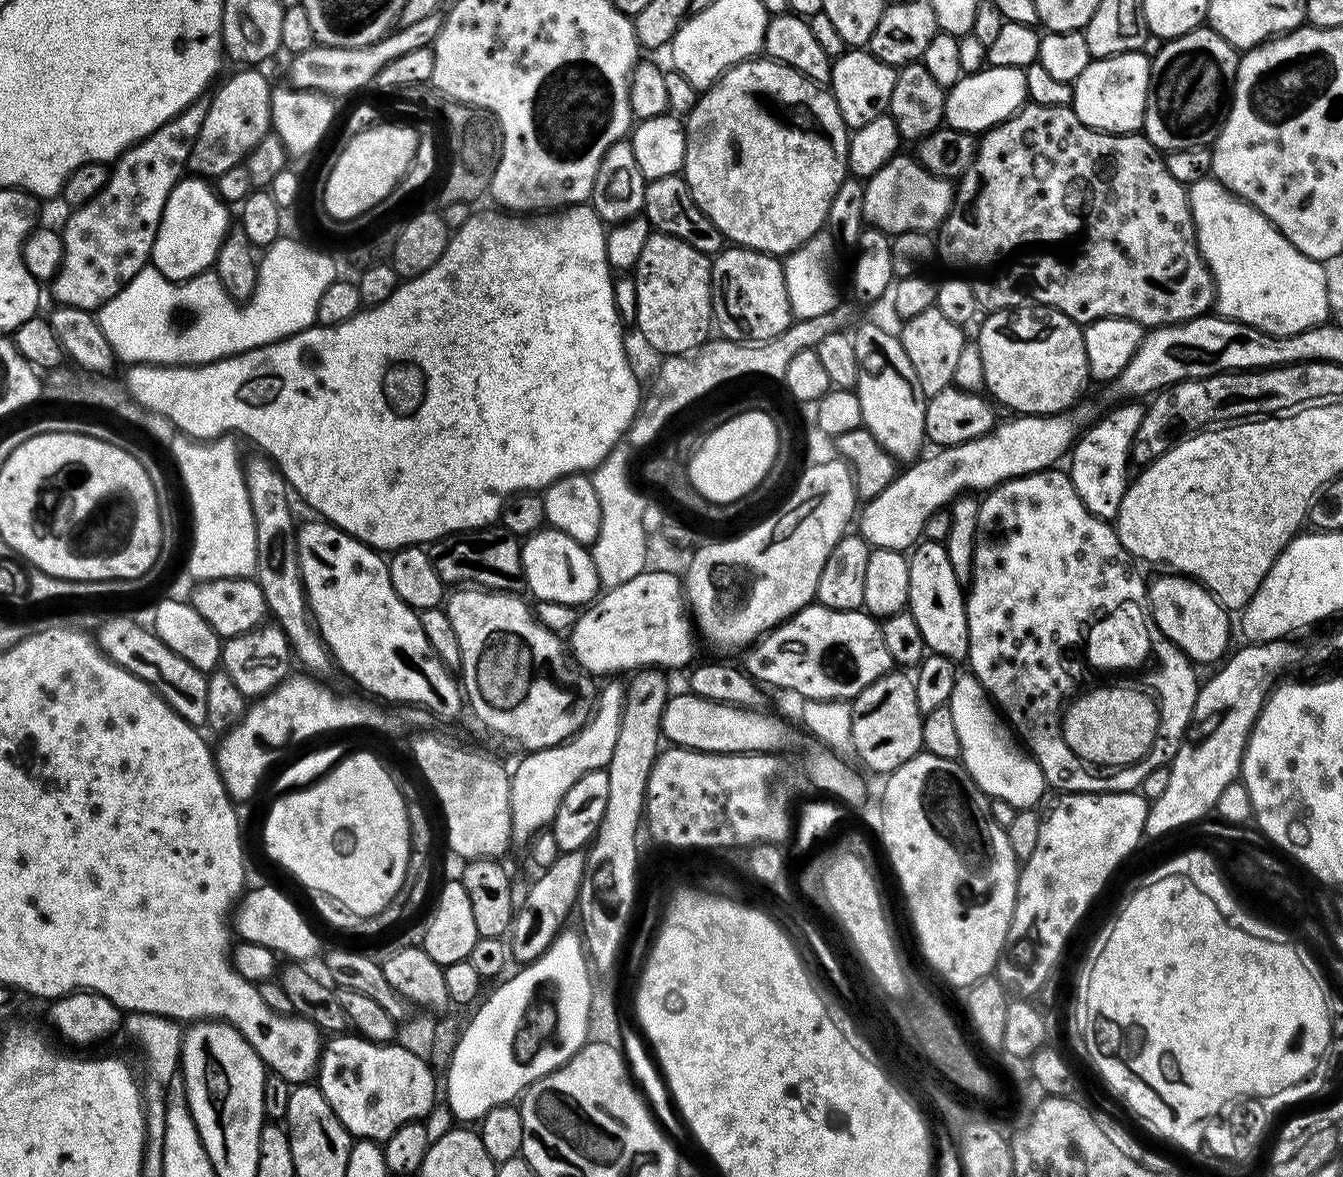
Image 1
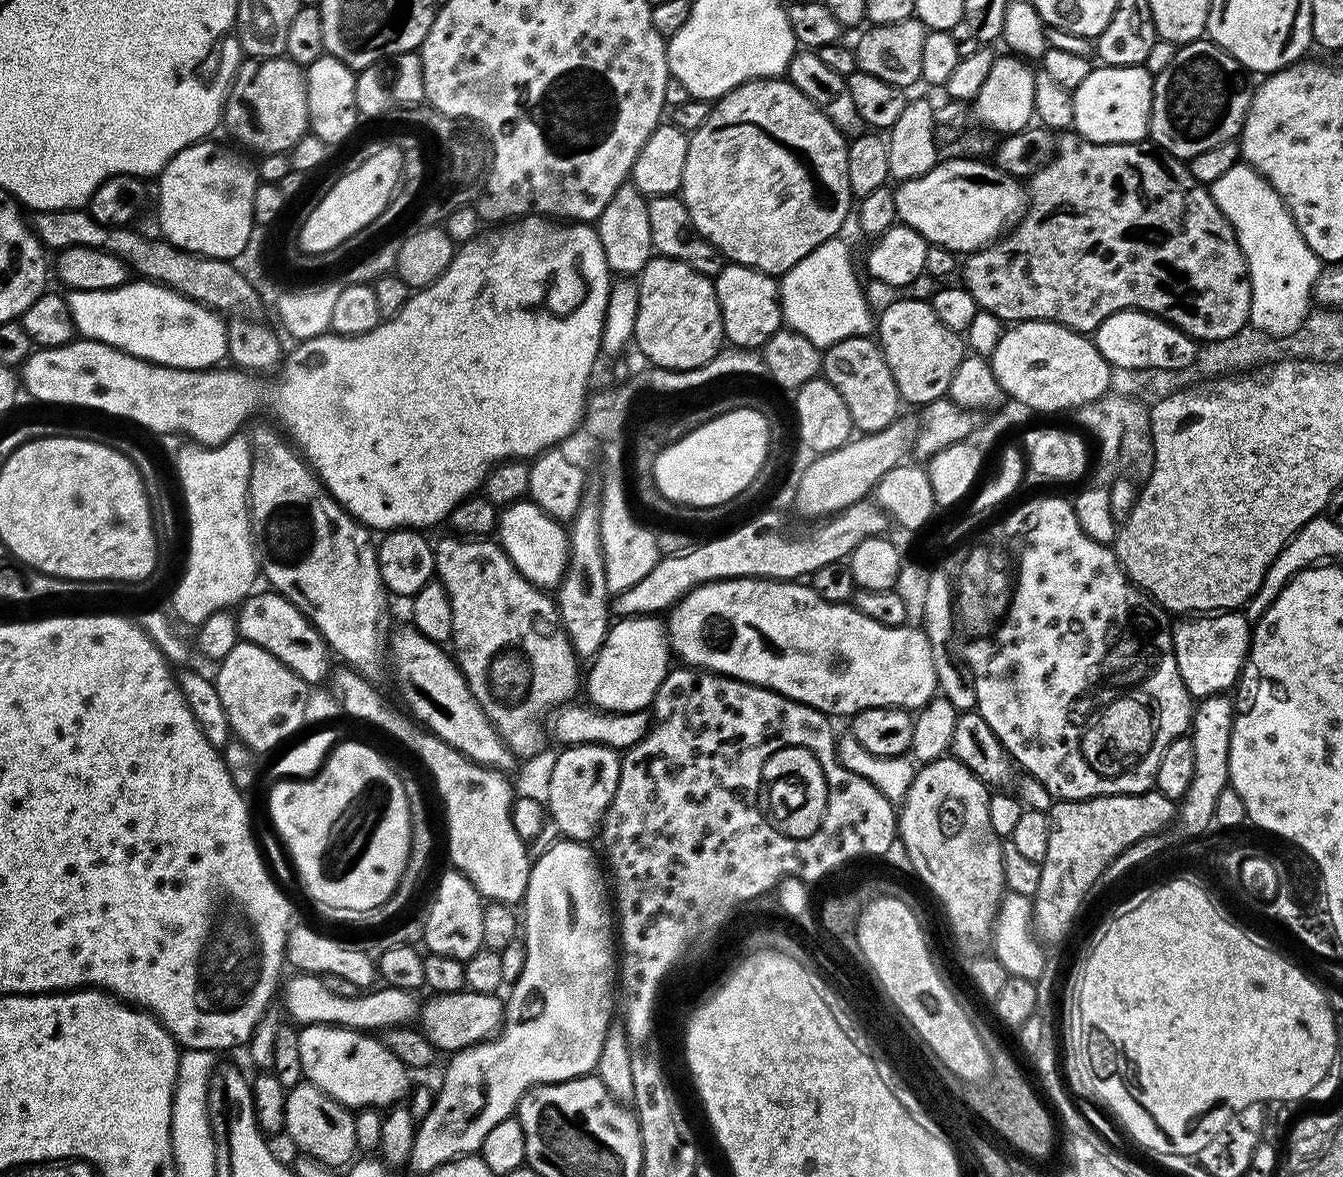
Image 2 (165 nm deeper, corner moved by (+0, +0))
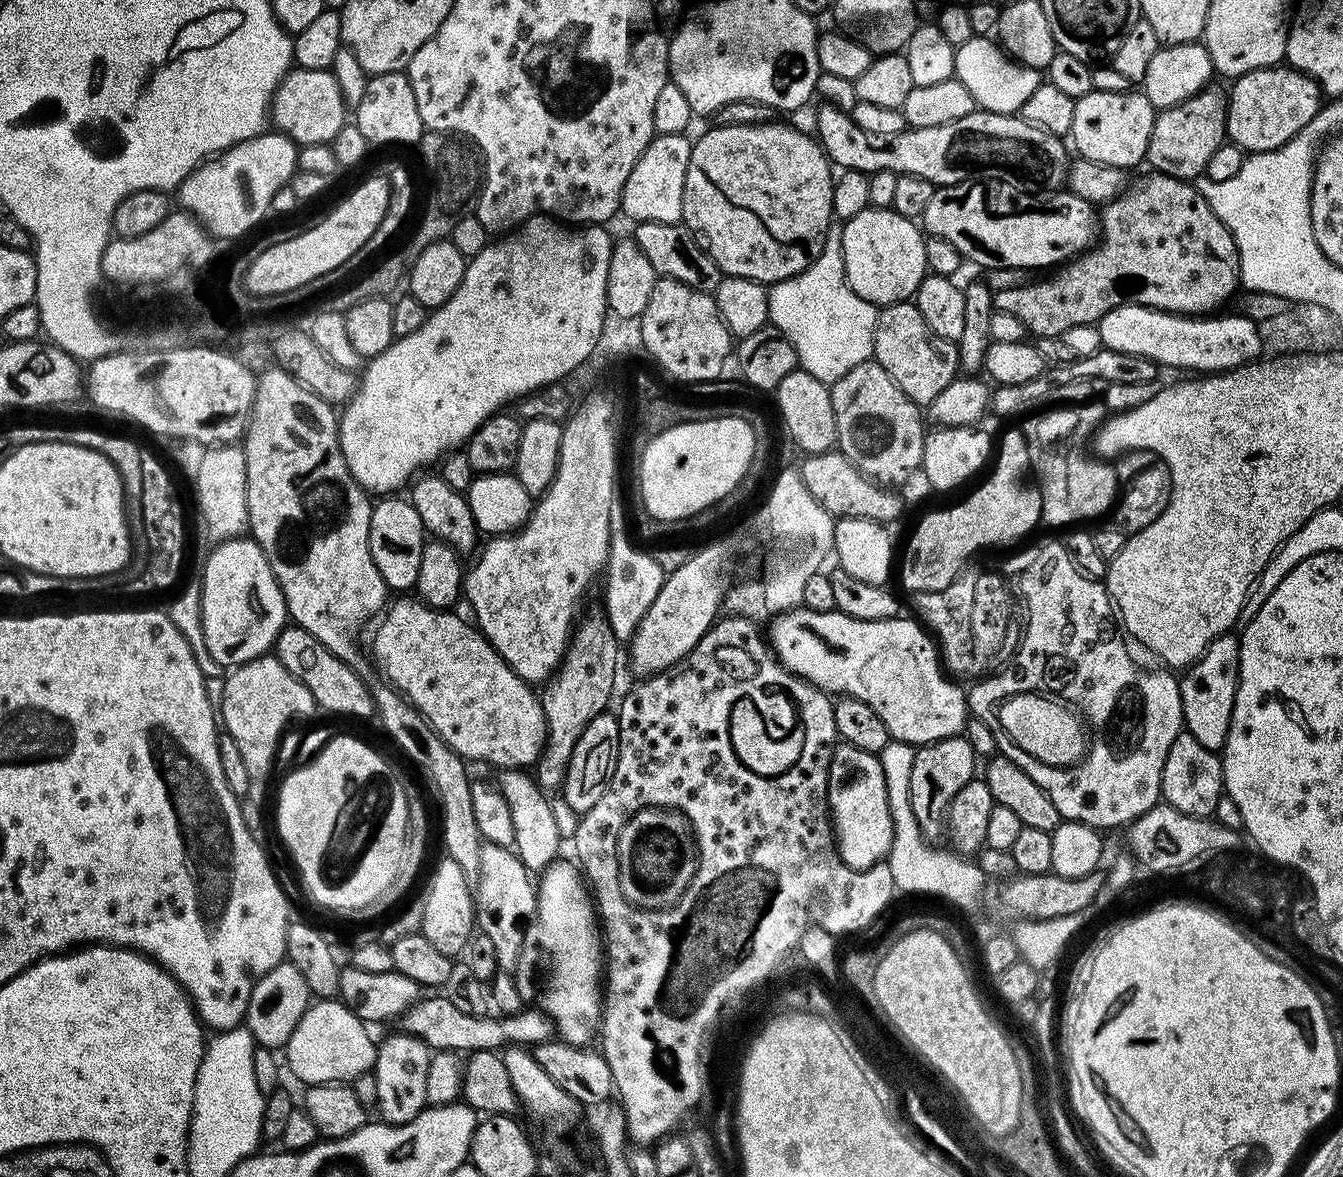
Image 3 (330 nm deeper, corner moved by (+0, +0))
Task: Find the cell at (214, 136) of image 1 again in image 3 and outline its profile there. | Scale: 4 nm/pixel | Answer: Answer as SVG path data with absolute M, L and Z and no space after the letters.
M299 66L293 67L282 78L282 82L276 88L276 93L272 96L271 123L298 146L331 145L338 130L342 130L349 116L350 109L344 103L342 90L338 90L338 80L327 68L306 70Z

